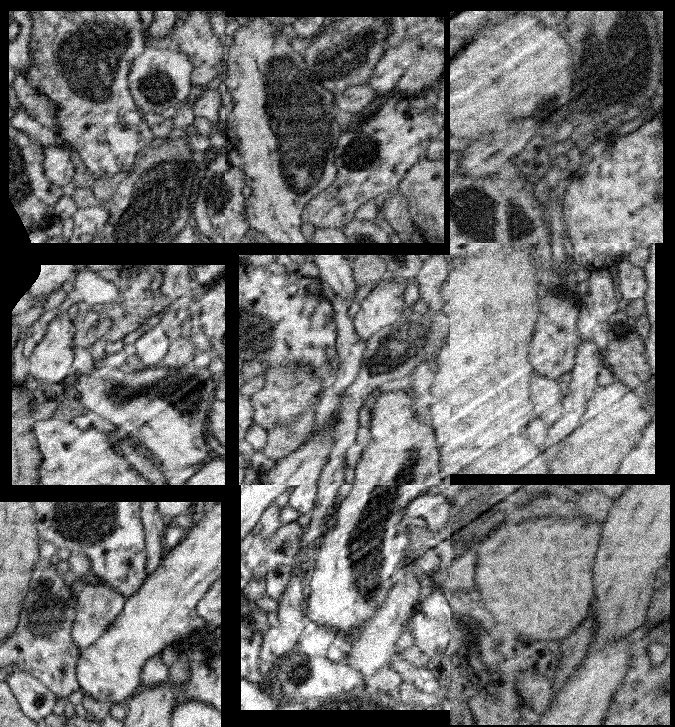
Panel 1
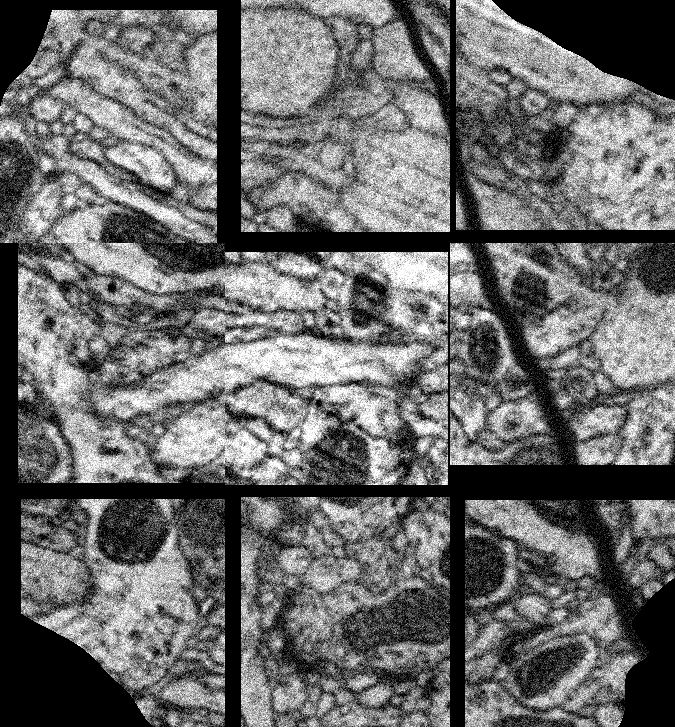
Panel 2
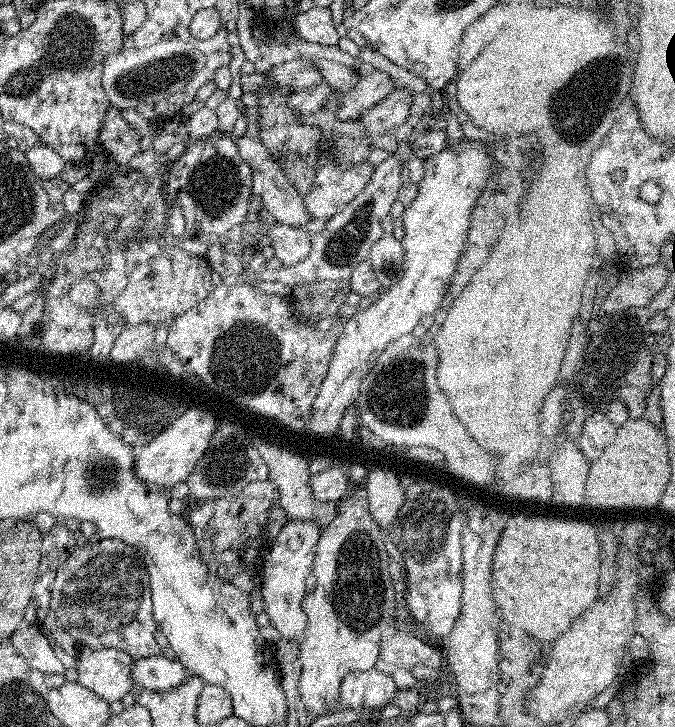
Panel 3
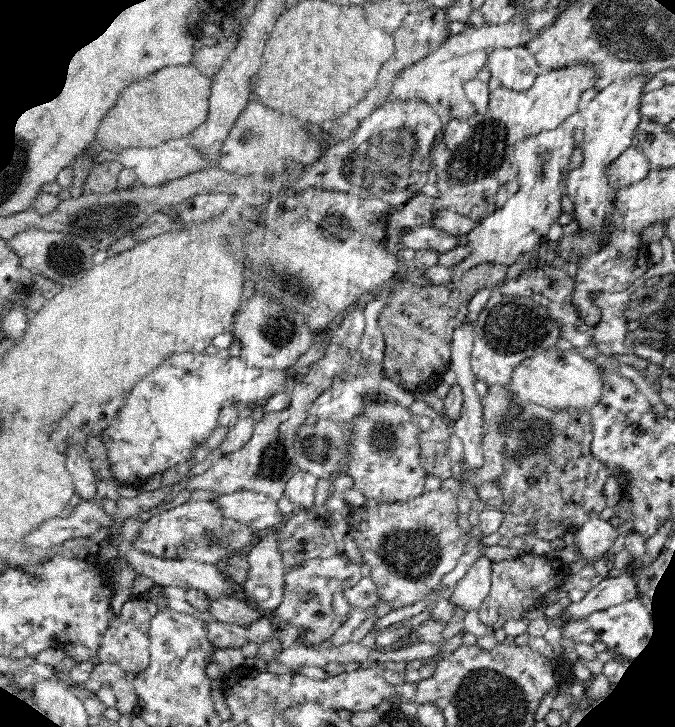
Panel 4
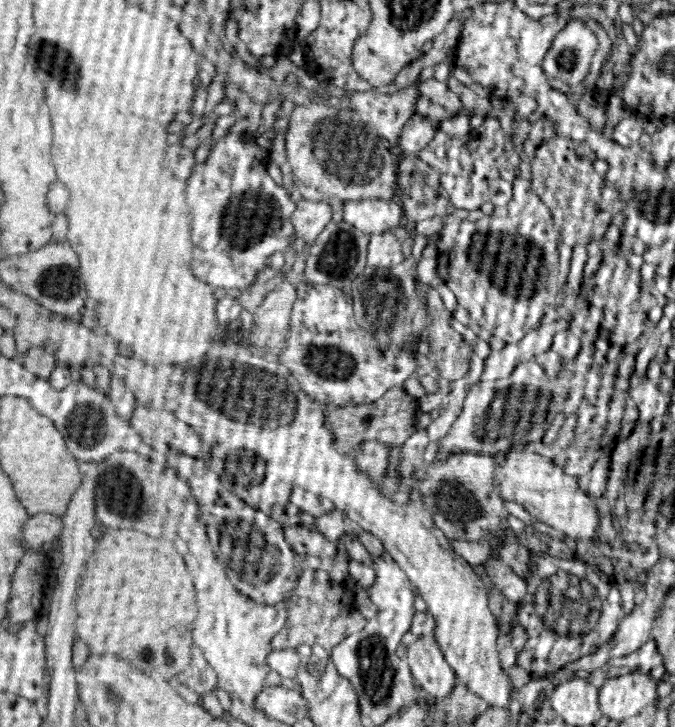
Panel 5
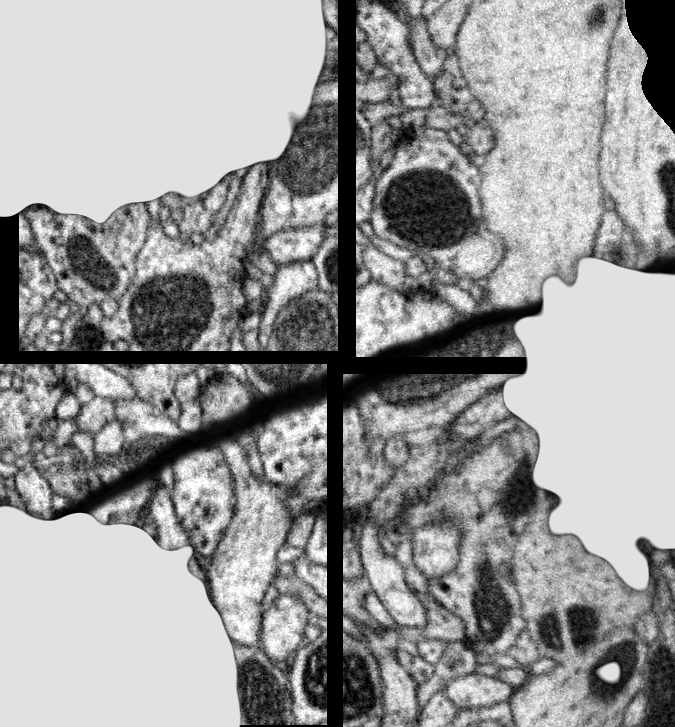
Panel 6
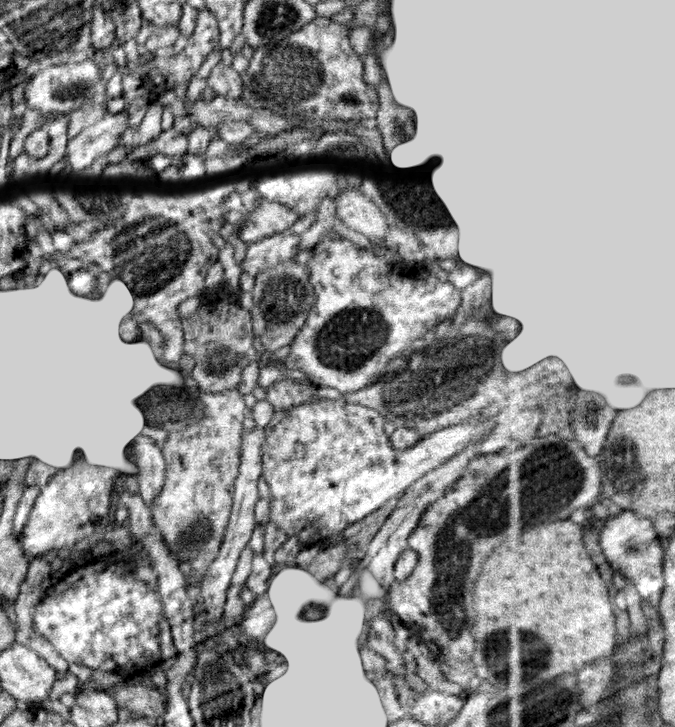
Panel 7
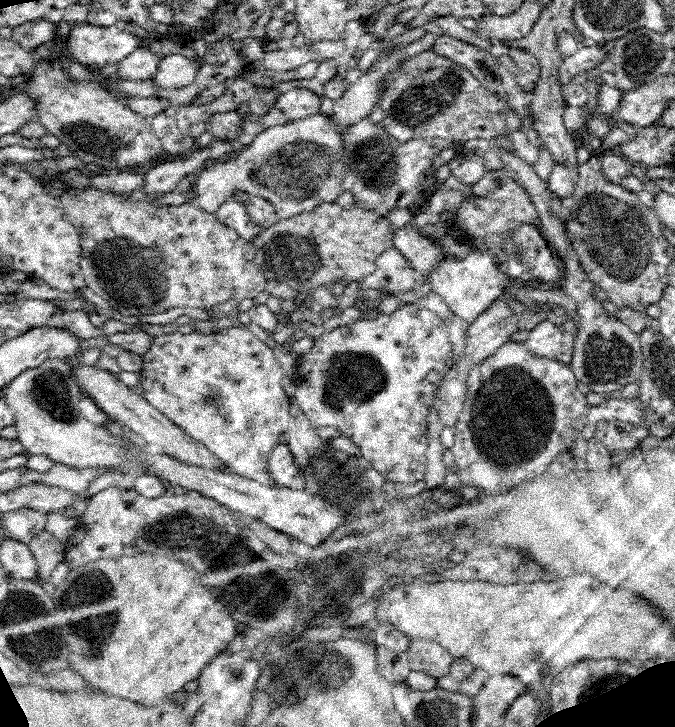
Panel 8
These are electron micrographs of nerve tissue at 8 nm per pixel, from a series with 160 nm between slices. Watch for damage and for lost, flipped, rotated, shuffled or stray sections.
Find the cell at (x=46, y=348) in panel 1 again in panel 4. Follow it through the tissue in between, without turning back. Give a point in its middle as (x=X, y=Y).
(x=596, y=536)

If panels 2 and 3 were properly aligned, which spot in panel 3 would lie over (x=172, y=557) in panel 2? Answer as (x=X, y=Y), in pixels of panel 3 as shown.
(x=93, y=418)

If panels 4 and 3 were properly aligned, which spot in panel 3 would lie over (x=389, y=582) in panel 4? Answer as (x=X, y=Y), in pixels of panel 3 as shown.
(x=159, y=241)

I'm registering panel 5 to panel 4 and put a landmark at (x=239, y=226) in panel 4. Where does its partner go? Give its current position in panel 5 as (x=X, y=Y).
(x=175, y=413)

